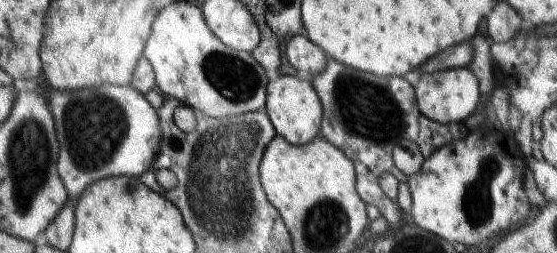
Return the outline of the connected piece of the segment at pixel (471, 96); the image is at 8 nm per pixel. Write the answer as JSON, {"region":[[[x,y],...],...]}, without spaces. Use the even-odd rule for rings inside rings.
{"region":[[[468,67],[423,74],[413,89],[419,111],[431,121],[447,126],[449,123],[474,123],[477,118],[476,107],[481,94],[477,79]]]}

